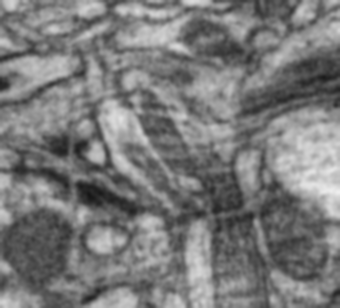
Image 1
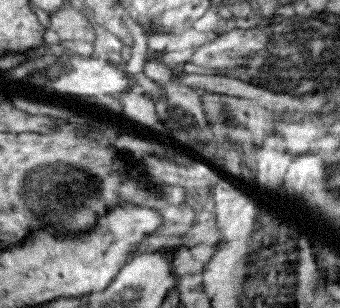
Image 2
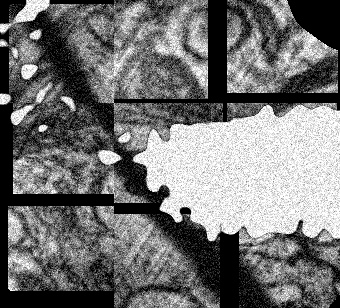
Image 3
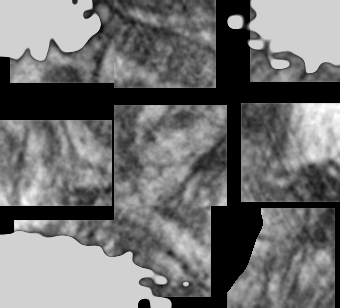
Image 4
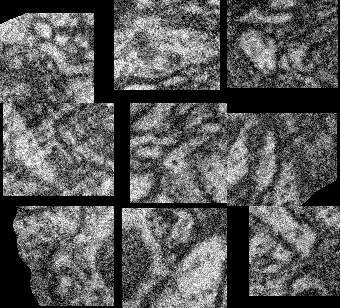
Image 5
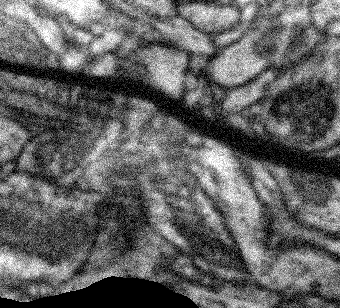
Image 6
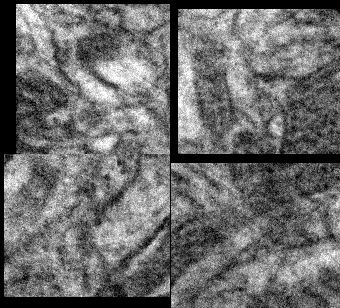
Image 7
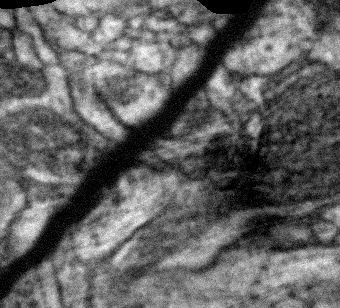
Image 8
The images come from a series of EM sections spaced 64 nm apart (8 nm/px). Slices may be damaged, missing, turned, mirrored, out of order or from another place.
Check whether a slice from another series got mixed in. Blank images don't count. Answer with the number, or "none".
3

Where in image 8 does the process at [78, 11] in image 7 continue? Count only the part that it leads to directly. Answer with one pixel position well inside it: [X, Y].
[68, 36]

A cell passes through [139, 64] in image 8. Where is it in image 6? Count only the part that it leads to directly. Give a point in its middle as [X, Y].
[216, 19]

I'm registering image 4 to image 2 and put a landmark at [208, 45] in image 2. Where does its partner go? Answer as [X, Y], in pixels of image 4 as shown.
[294, 291]

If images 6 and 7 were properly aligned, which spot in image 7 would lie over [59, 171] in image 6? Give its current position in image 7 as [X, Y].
[288, 240]

